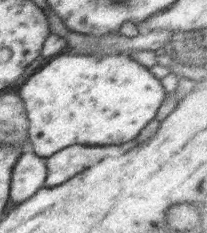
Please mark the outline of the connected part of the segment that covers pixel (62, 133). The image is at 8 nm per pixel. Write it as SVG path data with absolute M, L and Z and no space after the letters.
M62 53L38 69L20 89L28 121L29 151L47 158L74 143L126 143L155 119L165 94L161 80L132 55Z

